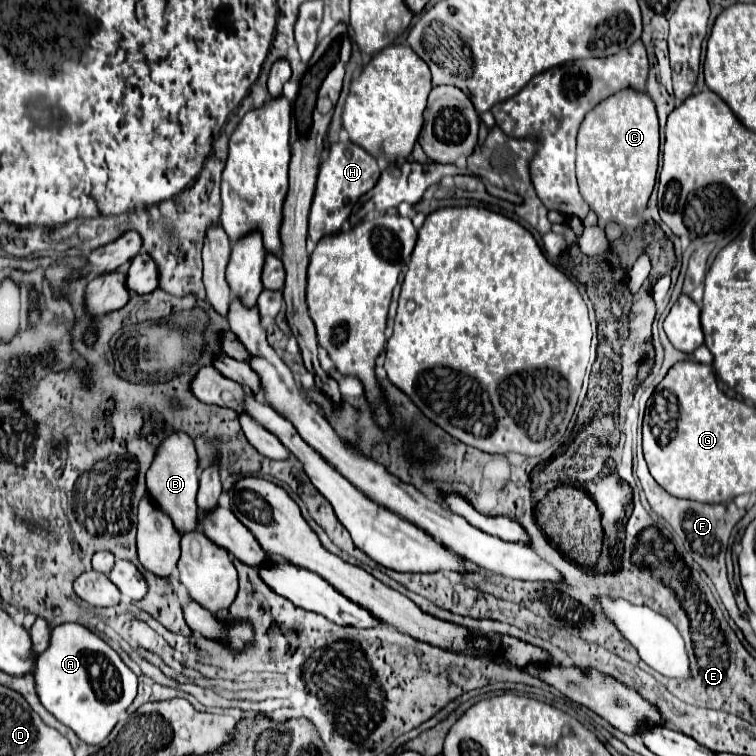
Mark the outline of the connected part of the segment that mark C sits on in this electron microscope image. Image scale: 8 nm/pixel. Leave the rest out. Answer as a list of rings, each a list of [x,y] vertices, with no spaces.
[[[624,88],[596,104],[578,130],[576,176],[582,198],[598,216],[598,226],[608,222],[634,230],[654,188],[659,168],[660,134],[656,106],[646,92]]]

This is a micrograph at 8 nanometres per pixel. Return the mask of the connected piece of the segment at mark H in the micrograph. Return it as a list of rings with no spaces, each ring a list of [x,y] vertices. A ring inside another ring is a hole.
[[[336,142],[330,146],[326,154],[326,162],[320,164],[318,180],[316,180],[316,192],[312,198],[310,208],[310,238],[312,242],[318,242],[324,236],[338,234],[344,220],[352,214],[352,206],[358,202],[362,194],[372,190],[380,178],[380,168],[368,152],[364,152],[360,146],[352,142]]]

